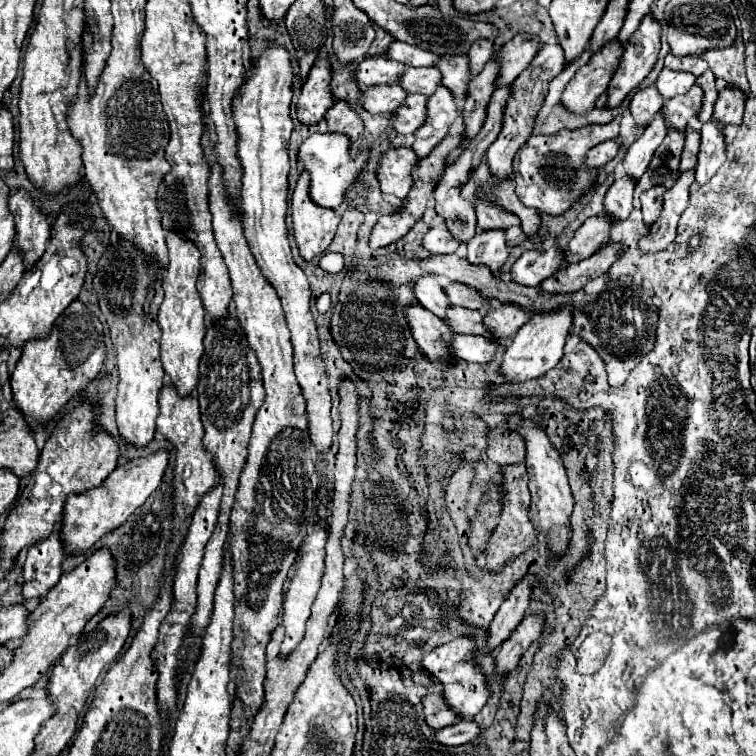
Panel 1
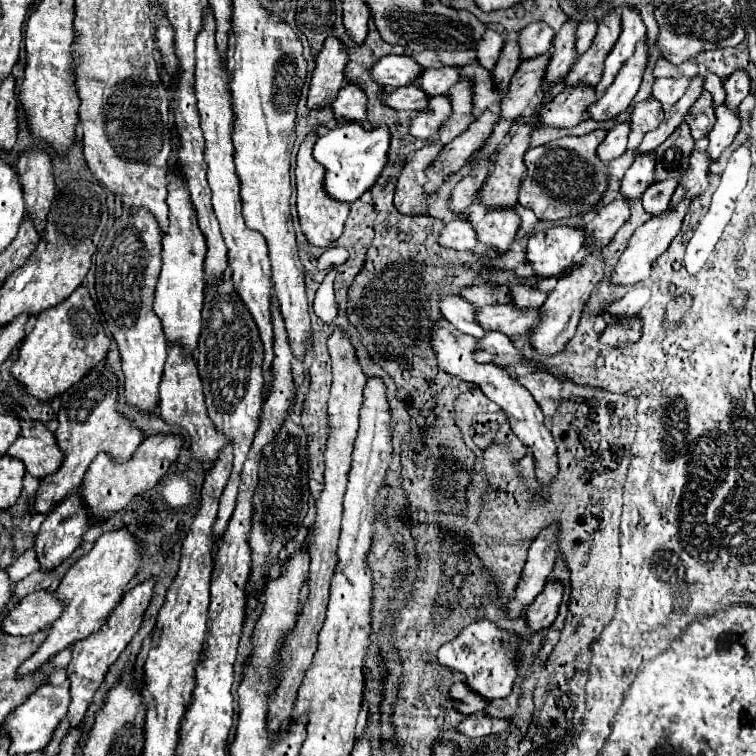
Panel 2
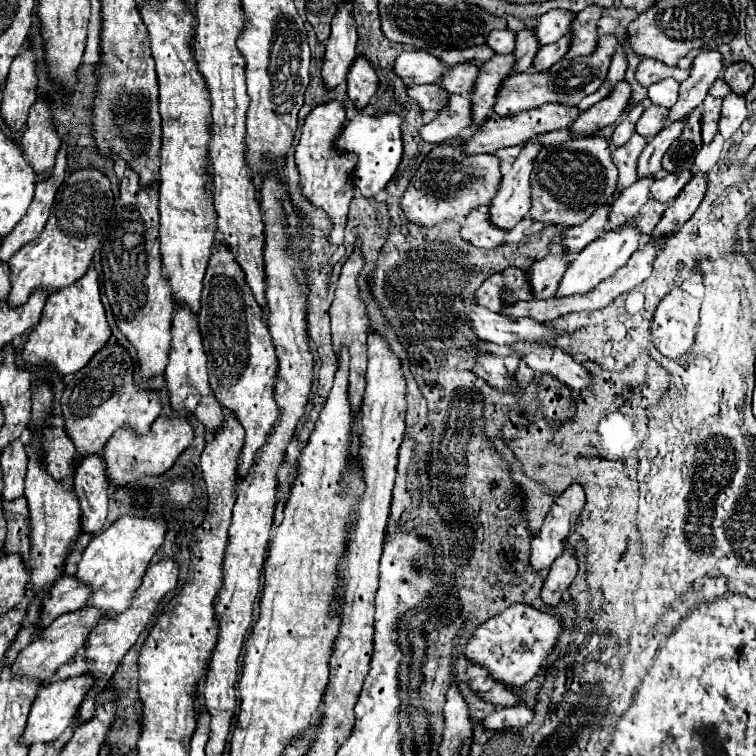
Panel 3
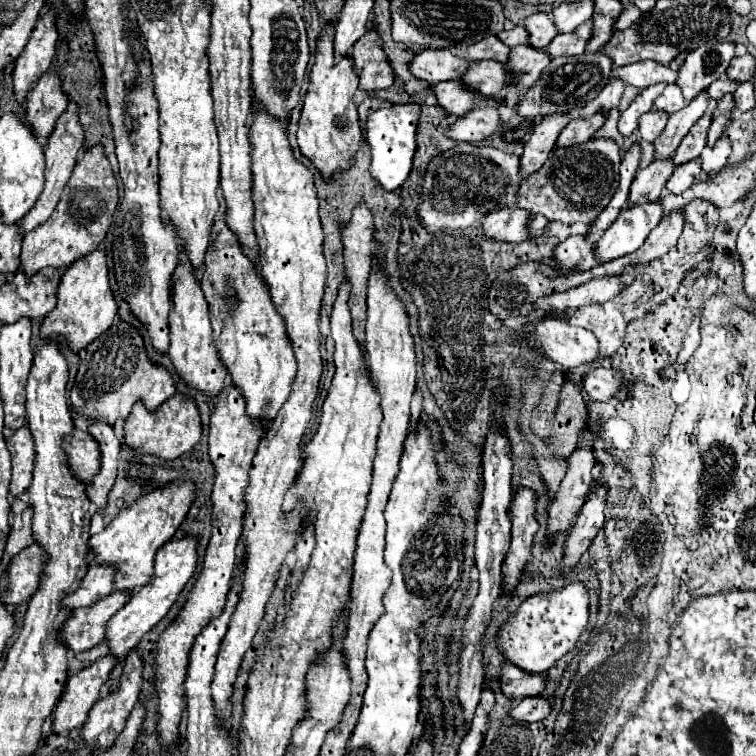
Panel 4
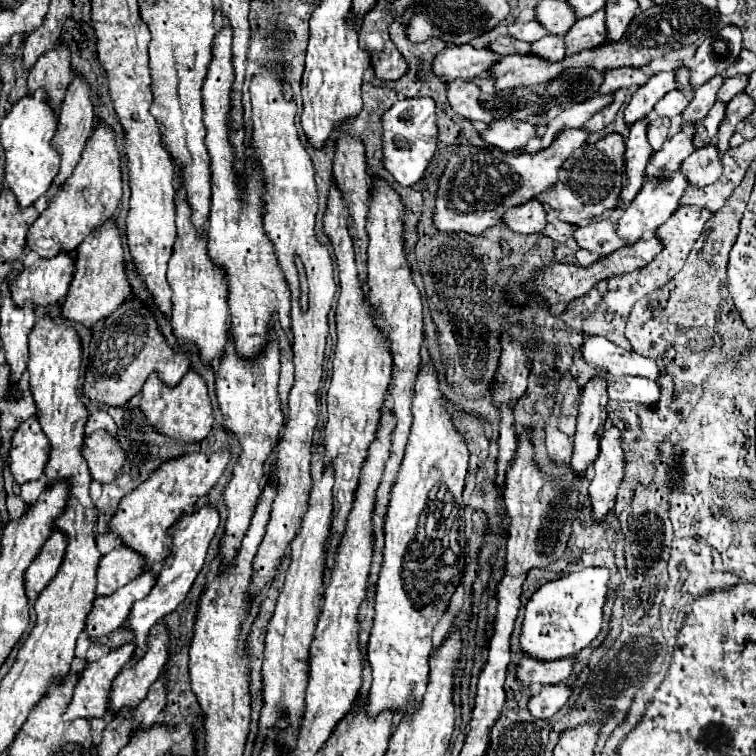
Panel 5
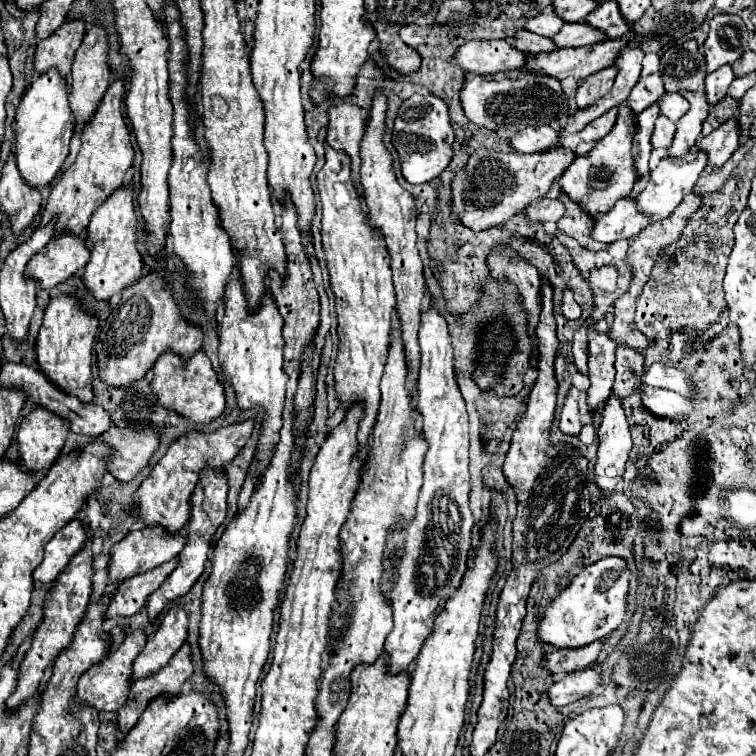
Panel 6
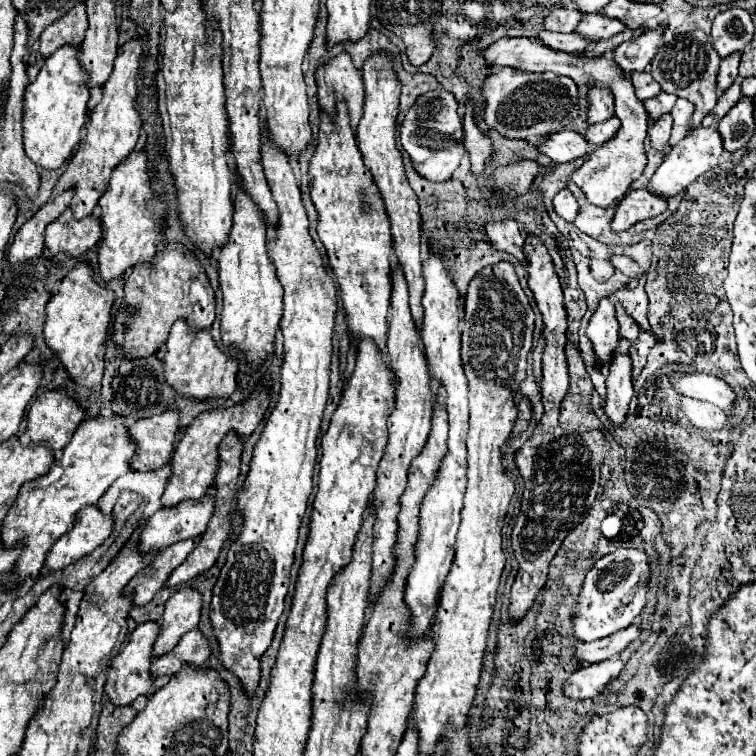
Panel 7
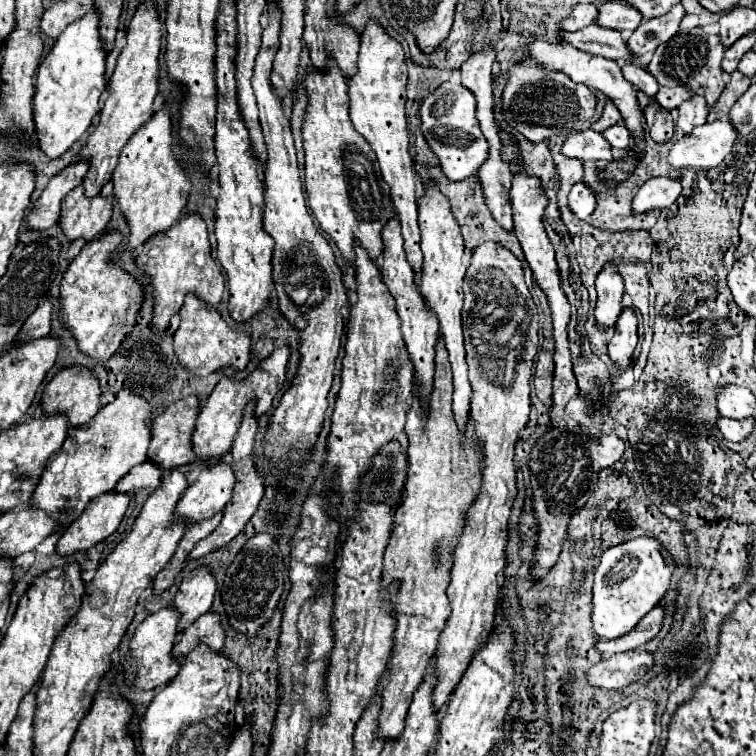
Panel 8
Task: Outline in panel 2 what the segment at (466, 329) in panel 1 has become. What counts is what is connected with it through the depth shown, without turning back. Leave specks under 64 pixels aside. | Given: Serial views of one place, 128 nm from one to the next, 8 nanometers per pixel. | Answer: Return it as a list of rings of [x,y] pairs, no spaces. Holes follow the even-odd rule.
[[[512,304],[476,308],[478,324],[486,330],[496,330],[506,336],[528,334],[538,324],[538,310],[516,310]]]

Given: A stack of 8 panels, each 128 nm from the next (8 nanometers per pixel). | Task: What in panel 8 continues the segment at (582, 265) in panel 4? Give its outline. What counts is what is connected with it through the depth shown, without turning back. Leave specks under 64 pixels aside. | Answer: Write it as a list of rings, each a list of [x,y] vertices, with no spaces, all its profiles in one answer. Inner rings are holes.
[[[650,178],[642,184],[642,188],[636,192],[632,200],[632,212],[644,214],[652,210],[670,208],[676,198],[680,196],[680,182],[672,178]]]

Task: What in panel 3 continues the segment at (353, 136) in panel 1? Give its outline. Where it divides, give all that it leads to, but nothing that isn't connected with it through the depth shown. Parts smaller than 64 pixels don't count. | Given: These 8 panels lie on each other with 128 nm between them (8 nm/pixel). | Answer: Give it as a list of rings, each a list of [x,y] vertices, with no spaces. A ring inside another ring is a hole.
[[[356,58],[354,66],[348,72],[346,78],[348,84],[348,98],[354,102],[356,108],[366,108],[372,100],[372,96],[378,90],[378,76],[374,72],[374,68],[370,66],[368,60],[364,58]]]

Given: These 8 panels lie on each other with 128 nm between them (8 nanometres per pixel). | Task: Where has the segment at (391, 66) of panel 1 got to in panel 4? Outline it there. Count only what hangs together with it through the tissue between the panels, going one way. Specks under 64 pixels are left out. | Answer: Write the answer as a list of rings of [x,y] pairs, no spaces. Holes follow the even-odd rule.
[[[422,50],[410,60],[408,68],[418,80],[438,84],[444,80],[460,80],[468,64],[470,60],[458,58],[450,50]]]

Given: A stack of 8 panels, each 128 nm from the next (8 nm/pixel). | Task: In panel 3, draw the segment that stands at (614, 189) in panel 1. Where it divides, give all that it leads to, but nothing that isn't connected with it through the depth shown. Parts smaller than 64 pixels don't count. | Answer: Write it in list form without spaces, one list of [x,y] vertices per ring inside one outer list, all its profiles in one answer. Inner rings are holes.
[[[678,120],[664,128],[662,132],[658,132],[652,138],[652,142],[646,144],[638,158],[638,178],[656,178],[656,172],[662,170],[662,156],[668,150],[668,146],[676,140],[676,136],[680,136],[682,126],[684,120]]]

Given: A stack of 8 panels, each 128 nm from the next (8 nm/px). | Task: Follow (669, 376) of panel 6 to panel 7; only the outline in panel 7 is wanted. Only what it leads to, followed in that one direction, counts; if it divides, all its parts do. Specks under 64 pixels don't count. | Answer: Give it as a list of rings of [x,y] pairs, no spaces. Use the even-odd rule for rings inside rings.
[[[692,372],[692,374],[670,374],[672,388],[678,388],[678,394],[690,396],[696,400],[706,400],[722,410],[734,410],[734,392],[732,388],[710,374]]]

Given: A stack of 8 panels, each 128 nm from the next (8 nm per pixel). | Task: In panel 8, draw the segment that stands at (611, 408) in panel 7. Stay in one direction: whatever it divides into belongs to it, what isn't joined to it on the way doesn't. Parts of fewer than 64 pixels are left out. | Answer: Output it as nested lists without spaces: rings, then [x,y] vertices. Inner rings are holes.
[[[624,308],[616,322],[614,336],[608,342],[608,356],[612,362],[616,362],[620,366],[622,372],[626,372],[628,366],[632,364],[632,354],[634,354],[636,342],[638,342],[636,314],[632,312],[632,308]]]

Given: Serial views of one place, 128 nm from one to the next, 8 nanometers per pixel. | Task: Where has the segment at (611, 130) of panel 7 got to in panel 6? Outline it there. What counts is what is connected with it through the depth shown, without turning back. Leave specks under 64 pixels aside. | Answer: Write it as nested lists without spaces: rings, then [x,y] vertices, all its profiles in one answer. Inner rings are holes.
[[[612,108],[610,112],[606,112],[606,116],[600,116],[598,120],[590,122],[582,132],[578,132],[578,136],[580,136],[584,142],[604,138],[604,136],[614,128],[616,116],[618,116],[618,108]]]

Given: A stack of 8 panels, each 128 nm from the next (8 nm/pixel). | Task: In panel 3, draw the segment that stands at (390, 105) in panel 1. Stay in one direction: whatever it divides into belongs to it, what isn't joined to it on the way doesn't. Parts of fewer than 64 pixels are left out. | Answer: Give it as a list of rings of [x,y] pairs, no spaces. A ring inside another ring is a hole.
[[[438,84],[410,86],[406,92],[408,92],[408,98],[414,100],[420,106],[420,110],[434,110],[434,112],[438,112],[440,108],[446,106],[446,98],[448,98],[448,94]]]

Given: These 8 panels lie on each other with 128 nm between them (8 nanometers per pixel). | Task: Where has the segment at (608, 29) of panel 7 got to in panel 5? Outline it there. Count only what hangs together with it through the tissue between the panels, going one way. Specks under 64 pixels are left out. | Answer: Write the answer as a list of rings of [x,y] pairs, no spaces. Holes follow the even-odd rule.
[[[544,36],[542,40],[536,40],[530,44],[530,54],[538,54],[540,58],[546,58],[550,62],[560,62],[566,56],[564,38],[562,36]]]

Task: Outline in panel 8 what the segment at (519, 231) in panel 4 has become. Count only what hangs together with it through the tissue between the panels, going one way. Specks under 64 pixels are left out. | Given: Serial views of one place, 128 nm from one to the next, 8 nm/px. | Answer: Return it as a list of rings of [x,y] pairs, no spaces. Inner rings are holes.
[[[574,184],[570,194],[568,194],[568,206],[570,212],[574,212],[574,216],[578,216],[580,220],[588,220],[590,214],[594,212],[596,206],[596,196],[590,188],[586,188],[584,184]]]

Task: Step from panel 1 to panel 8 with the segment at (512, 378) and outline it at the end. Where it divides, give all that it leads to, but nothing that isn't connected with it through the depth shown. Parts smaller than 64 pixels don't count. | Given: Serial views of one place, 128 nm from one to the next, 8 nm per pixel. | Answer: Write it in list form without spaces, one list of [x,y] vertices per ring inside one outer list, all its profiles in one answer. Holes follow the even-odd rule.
[[[728,120],[702,124],[694,132],[676,140],[670,154],[670,168],[716,168],[730,152],[738,134]]]

